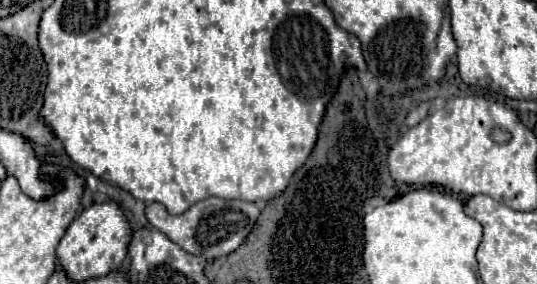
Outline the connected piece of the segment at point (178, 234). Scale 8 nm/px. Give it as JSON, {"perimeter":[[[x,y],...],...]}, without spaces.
{"perimeter":[[[222,198],[200,200],[180,216],[170,216],[166,212],[166,208],[158,202],[152,202],[146,206],[146,218],[154,228],[164,232],[184,252],[204,256],[206,260],[226,256],[228,252],[236,250],[244,242],[244,238],[250,234],[250,230],[254,228],[258,214],[260,214],[260,210],[254,202],[222,200]]]}

